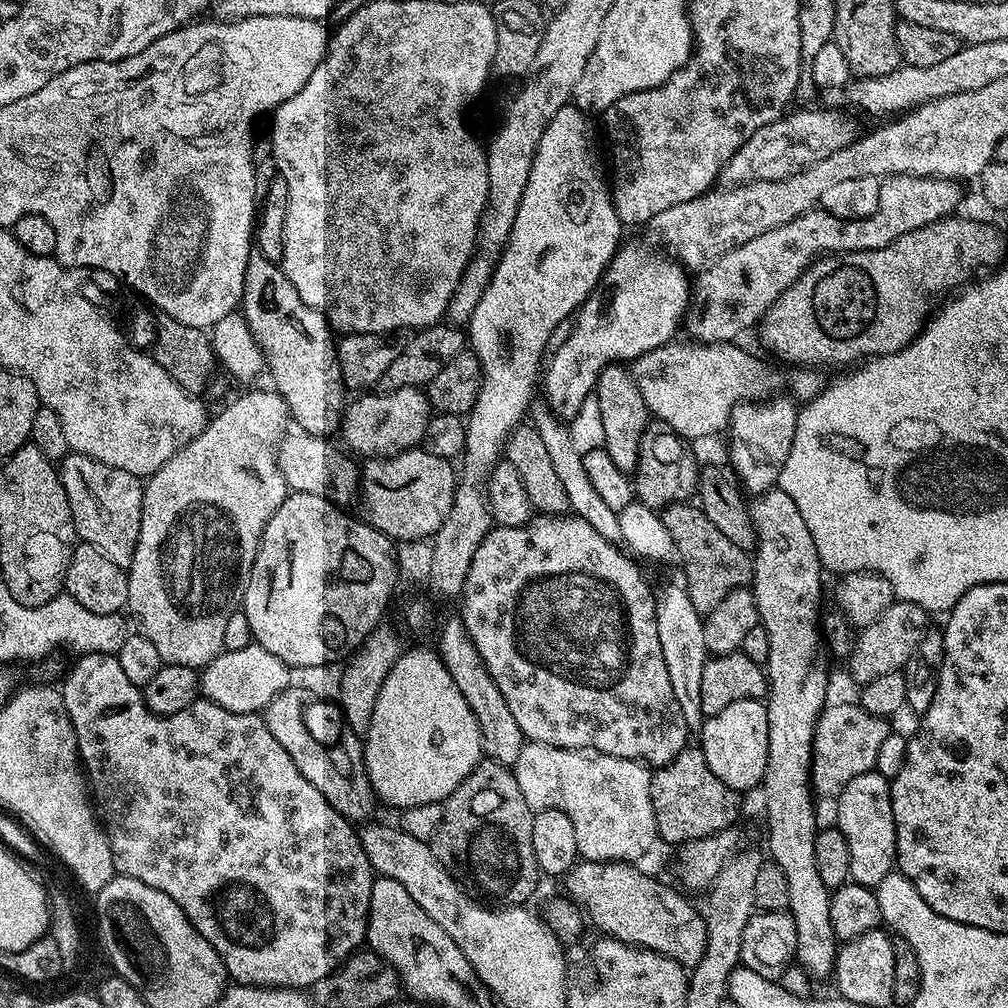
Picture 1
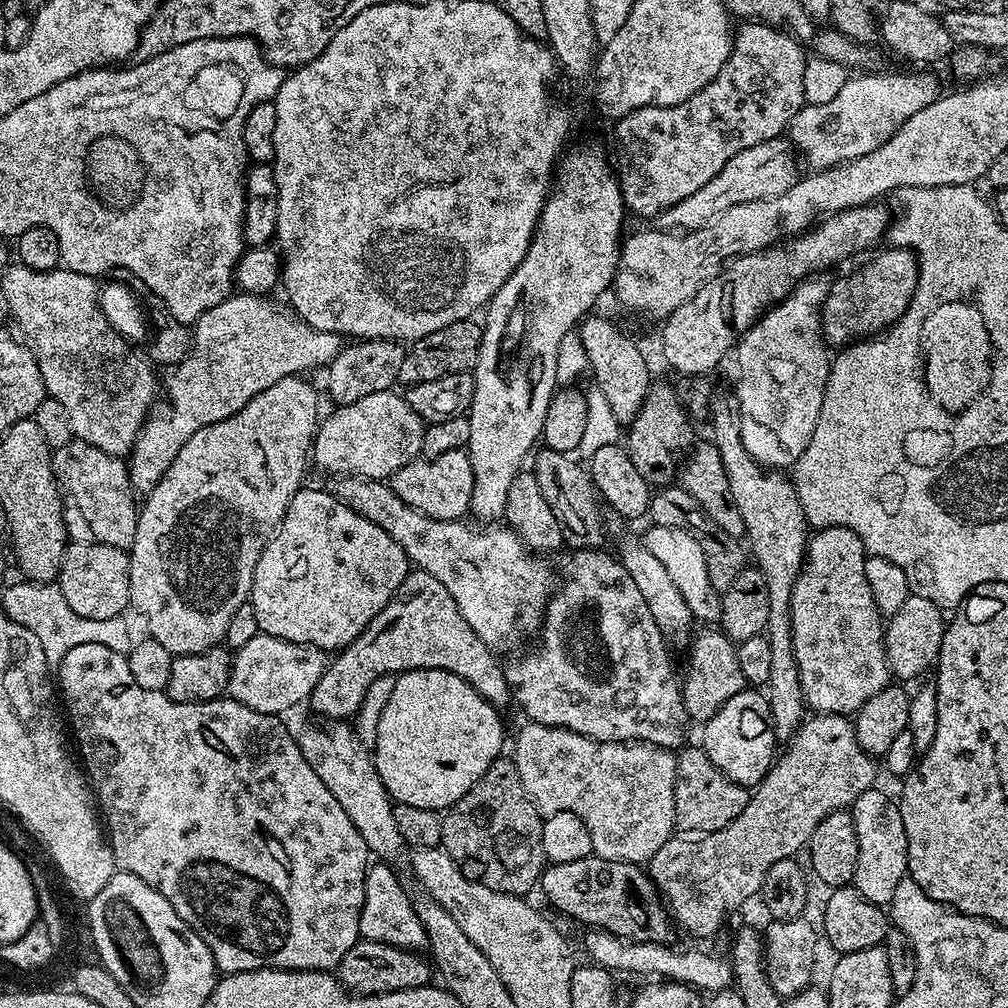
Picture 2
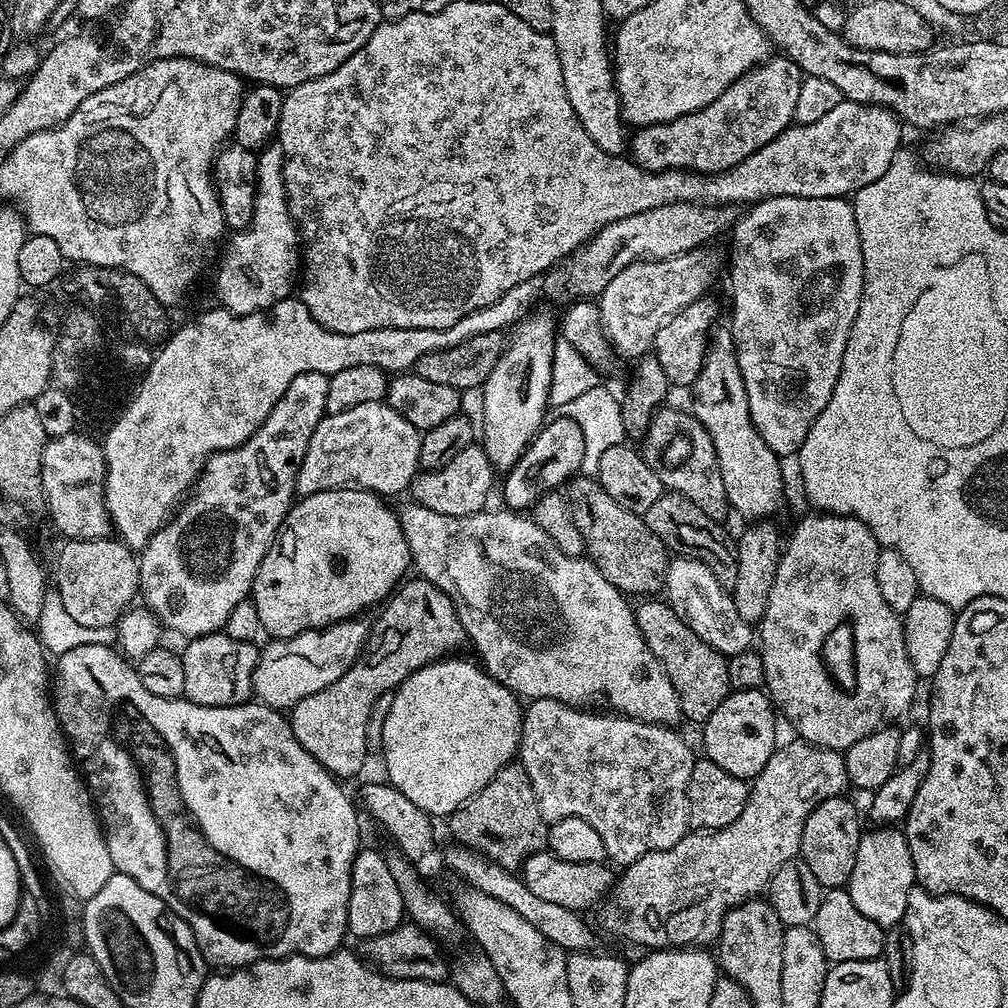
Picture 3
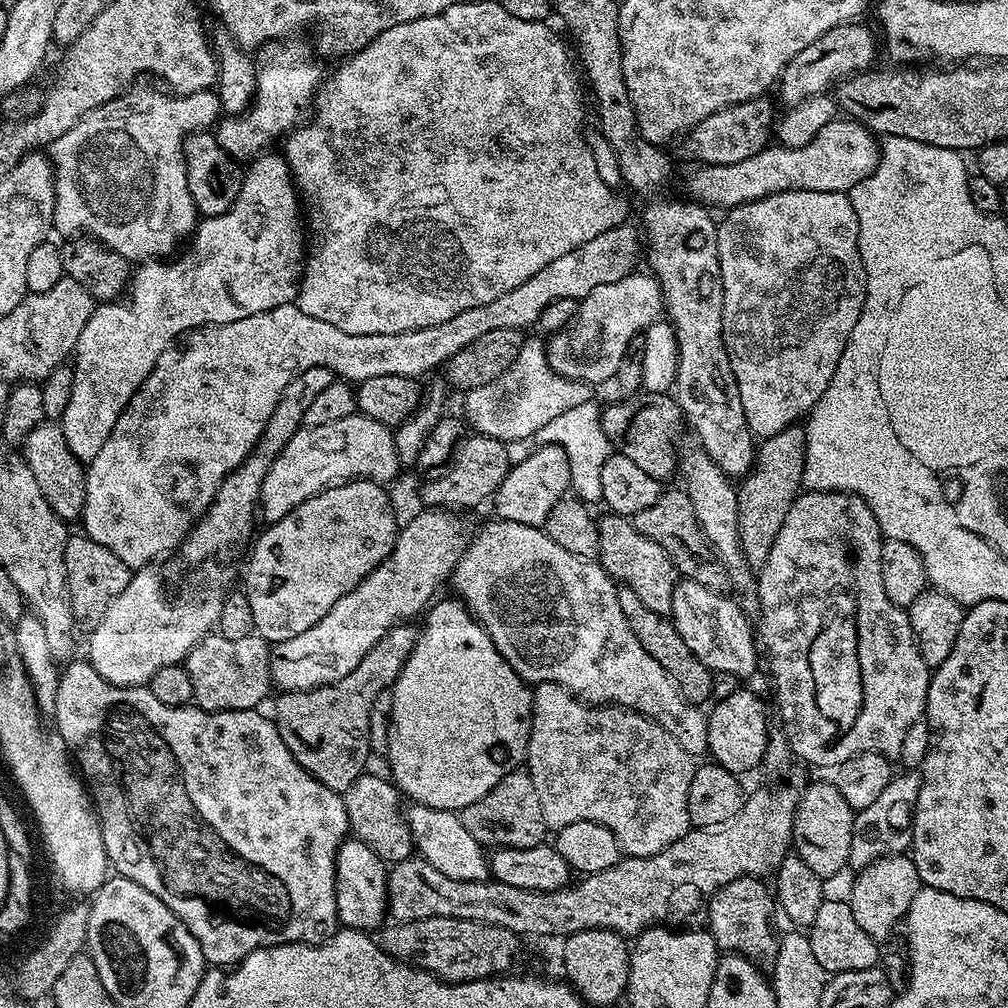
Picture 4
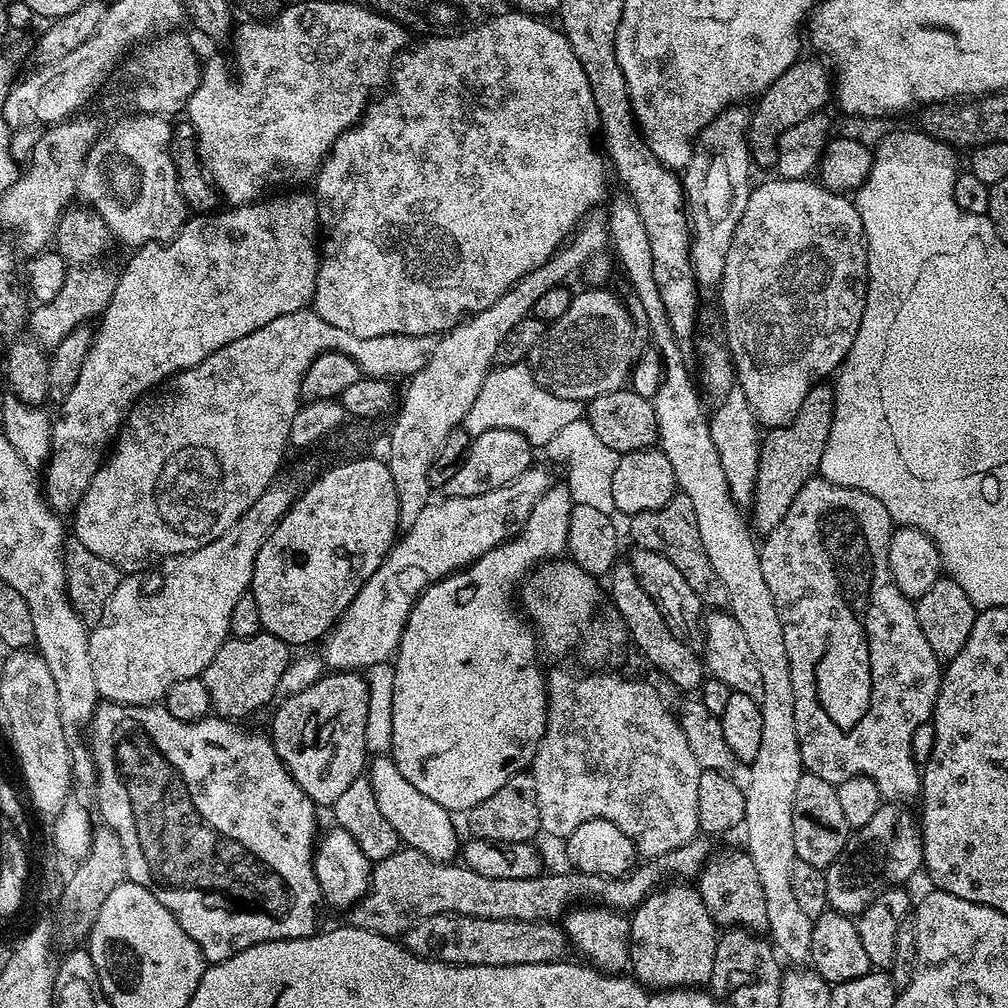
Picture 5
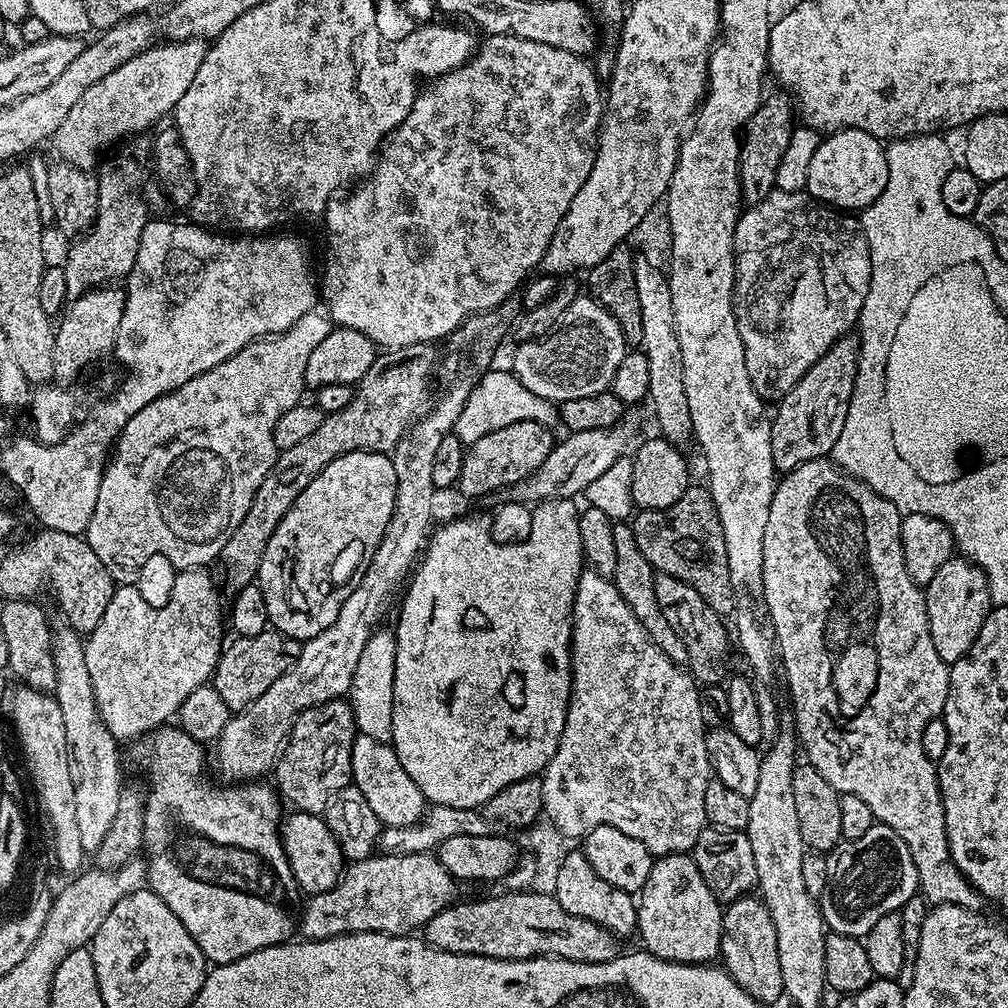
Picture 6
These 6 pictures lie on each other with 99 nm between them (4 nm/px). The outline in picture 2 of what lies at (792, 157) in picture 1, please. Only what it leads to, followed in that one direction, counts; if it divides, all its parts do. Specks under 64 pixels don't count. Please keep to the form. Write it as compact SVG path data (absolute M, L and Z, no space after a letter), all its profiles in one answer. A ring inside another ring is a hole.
M784 138L758 142L758 146L742 150L742 154L734 154L734 158L730 158L730 162L726 162L726 166L722 166L722 170L718 170L718 174L714 174L714 178L710 178L706 186L702 186L702 190L690 194L690 198L682 198L682 202L661 212L658 217L659 227L664 230L692 232L696 228L705 228L727 208L738 206L742 202L786 194L797 175L796 168L792 165L792 156L794 157L793 145Z

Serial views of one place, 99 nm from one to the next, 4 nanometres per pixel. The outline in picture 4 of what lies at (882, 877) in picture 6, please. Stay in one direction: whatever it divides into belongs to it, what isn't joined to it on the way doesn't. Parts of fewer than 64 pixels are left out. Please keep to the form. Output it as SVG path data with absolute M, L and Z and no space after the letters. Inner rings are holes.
M900 770L882 790L882 795L866 810L856 813L854 834L850 846L849 865L859 870L883 856L899 856L912 846L912 819L918 802L918 790L922 790L922 775L916 770Z

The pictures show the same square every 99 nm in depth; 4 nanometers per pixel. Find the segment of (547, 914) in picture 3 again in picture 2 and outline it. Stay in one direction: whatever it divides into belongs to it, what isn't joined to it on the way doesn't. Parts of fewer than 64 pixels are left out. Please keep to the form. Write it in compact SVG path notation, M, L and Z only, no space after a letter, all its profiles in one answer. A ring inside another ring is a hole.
M591 929L590 931L586 932L586 936L584 938L584 946L589 954L587 956L593 963L599 964L601 968L606 968L611 972L618 973L619 972L632 972L634 974L656 974L658 978L665 978L669 980L674 980L676 983L687 984L689 987L695 988L697 991L706 993L706 994L715 994L720 991L727 991L733 985L732 979L732 964L729 959L724 958L721 960L720 957L714 956L712 954L708 954L702 950L678 950L676 948L672 948L673 945L670 944L660 944L660 943L638 943L636 941L626 941L623 937L611 935L609 932L602 932L599 929Z

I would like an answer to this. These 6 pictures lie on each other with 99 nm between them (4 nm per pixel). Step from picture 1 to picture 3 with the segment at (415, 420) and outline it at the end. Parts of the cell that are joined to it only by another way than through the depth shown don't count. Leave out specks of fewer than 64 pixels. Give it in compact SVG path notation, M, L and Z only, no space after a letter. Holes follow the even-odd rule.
M384 400L374 402L362 402L362 406L354 406L350 410L342 410L325 415L318 422L310 442L306 446L306 452L302 458L299 468L296 470L297 497L303 498L322 491L323 488L342 488L351 486L354 488L365 488L368 492L375 492L381 498L396 496L399 492L409 491L412 478L420 468L418 450L420 449L420 437L422 433L402 414L398 414Z

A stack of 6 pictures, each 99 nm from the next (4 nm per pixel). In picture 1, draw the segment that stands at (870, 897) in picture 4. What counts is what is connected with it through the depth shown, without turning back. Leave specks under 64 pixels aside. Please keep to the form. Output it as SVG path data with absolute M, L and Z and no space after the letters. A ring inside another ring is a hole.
M875 770L848 782L835 797L835 827L850 846L850 880L875 889L896 868L896 823L892 813L892 786L889 777Z

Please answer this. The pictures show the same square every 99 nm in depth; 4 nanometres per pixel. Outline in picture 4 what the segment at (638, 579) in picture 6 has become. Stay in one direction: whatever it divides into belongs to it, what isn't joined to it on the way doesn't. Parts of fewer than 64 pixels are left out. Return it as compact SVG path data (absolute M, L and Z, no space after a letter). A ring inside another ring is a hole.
M626 587L619 589L618 602L622 602L622 614L626 614L626 622L630 622L630 630L634 630L638 642L642 642L648 653L675 678L682 694L691 704L703 705L705 703L703 700L712 696L714 673L691 652L672 620L668 616L650 610L650 606L643 604L634 594L634 590Z

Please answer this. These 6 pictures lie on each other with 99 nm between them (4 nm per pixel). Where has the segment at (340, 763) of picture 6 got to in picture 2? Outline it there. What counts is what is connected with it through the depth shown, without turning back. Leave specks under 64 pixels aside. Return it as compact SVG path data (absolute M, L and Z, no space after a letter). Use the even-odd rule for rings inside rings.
M412 570L364 633L331 657L322 678L318 678L318 686L314 686L310 705L318 715L329 716L329 721L344 722L355 717L370 682L378 677L413 668L441 668L462 678L475 692L482 694L486 702L504 710L512 700L512 692L504 673L505 665L500 664L496 656L499 655L492 647L470 630L470 622L462 618L454 598L450 598L450 590L446 590L434 574Z

